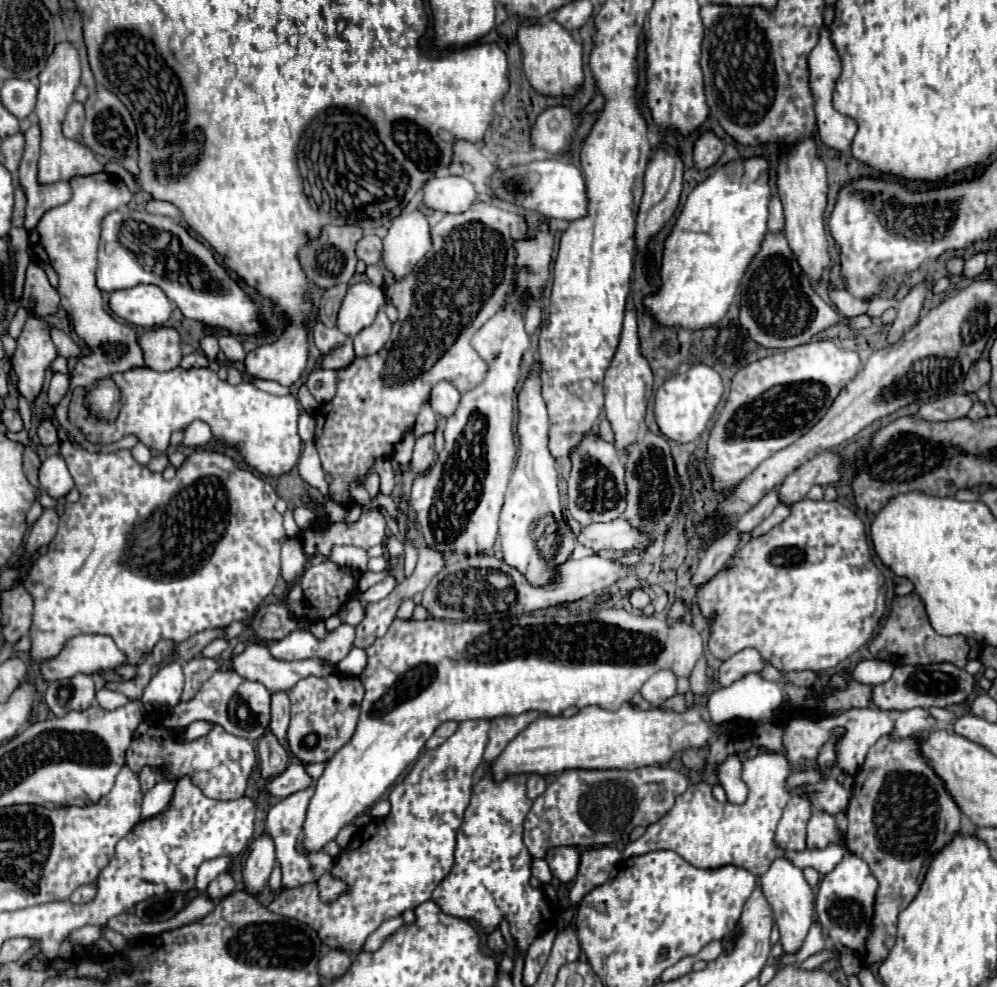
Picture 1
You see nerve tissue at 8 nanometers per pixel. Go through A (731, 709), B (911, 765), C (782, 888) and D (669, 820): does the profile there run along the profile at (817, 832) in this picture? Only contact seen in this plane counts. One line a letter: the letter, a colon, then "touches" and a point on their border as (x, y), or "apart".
A: apart
B: touches (846, 838)
C: apart
D: touches (827, 846)

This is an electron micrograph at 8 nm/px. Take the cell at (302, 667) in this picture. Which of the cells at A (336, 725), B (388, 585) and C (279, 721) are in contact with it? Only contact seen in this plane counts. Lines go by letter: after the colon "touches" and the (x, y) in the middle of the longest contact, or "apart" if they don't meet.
A: touches (311, 675)
B: apart
C: touches (278, 691)

